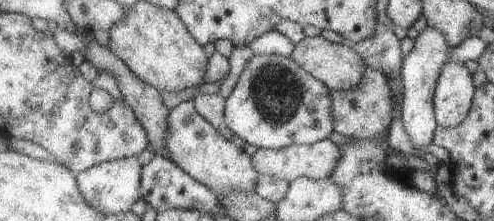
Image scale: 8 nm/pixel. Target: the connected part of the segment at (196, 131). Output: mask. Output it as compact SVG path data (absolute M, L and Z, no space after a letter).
M186 98L170 111L168 119L168 141L166 147L170 151L170 159L181 167L188 175L192 175L196 181L209 186L216 193L228 193L228 191L254 191L259 179L259 171L256 171L253 156L238 147L232 140L224 135L198 113L192 98Z

